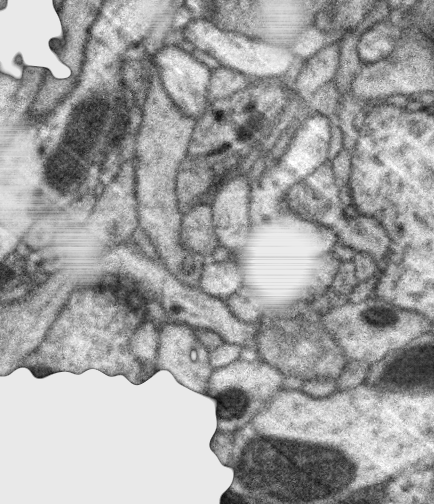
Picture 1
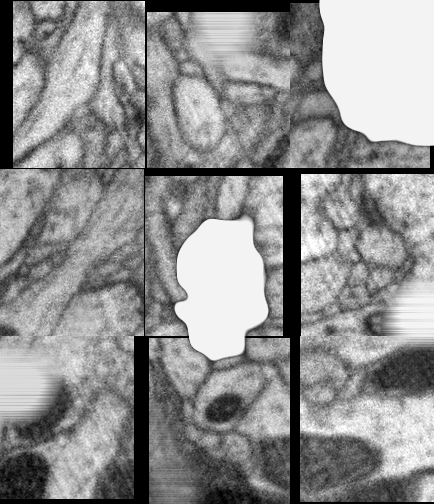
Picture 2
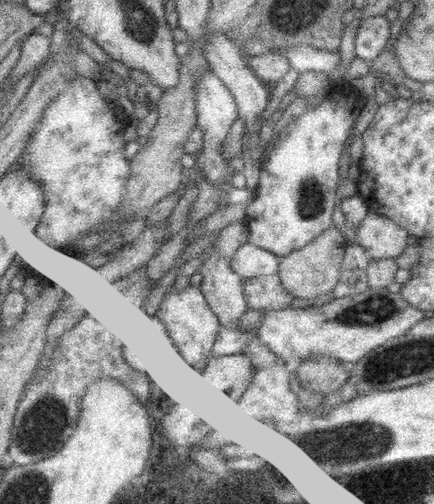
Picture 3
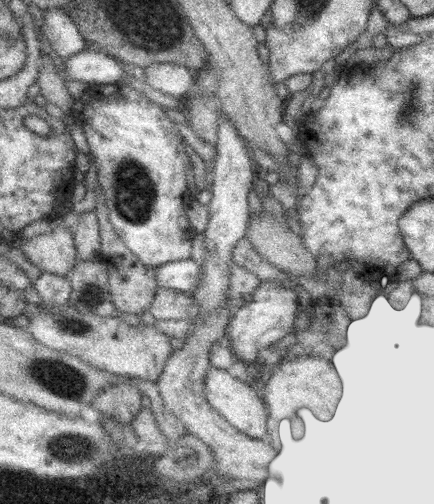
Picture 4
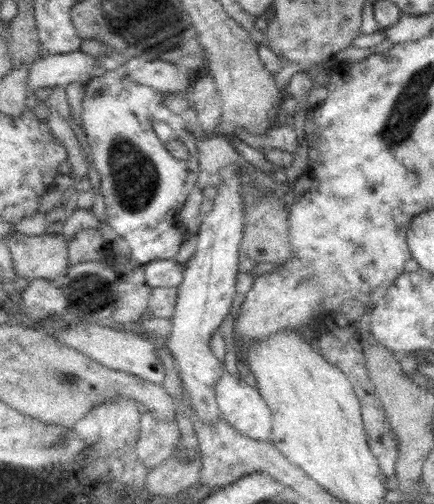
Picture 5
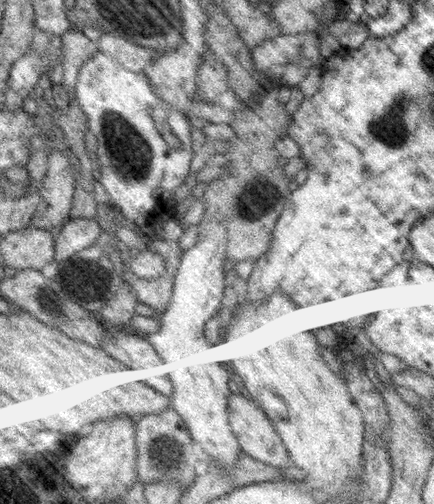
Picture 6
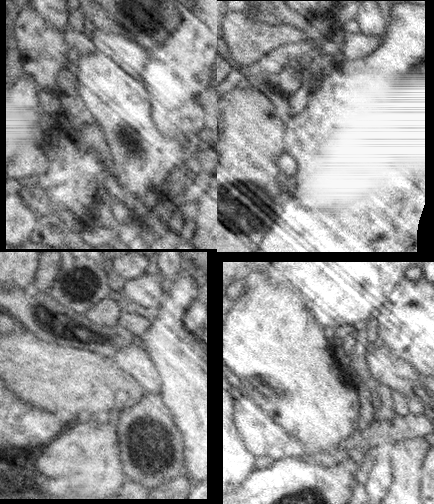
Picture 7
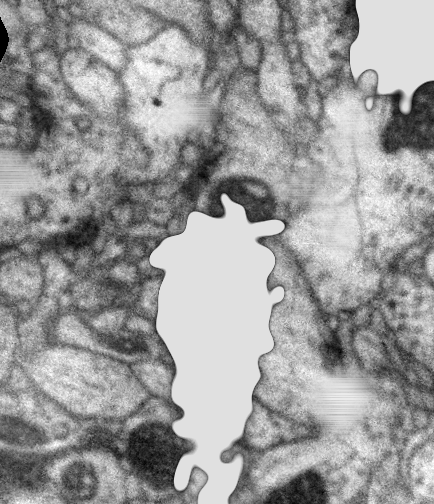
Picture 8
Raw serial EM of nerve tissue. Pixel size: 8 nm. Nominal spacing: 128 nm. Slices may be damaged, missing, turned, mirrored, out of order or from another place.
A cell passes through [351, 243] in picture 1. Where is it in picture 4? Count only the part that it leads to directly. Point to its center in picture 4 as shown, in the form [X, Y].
[56, 252]

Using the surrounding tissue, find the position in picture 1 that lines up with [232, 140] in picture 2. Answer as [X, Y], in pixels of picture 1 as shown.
[230, 129]

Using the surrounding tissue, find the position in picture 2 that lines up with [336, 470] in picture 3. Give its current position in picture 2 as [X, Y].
[335, 481]

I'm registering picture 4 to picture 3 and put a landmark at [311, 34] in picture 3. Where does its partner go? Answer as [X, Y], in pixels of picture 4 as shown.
[131, 45]

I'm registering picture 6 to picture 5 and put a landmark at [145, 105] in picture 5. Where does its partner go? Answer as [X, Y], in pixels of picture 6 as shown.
[142, 95]

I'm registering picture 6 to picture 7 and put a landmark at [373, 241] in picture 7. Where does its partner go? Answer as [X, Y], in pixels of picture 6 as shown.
[380, 231]

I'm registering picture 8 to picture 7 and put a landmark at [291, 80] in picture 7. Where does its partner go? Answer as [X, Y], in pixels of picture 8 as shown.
[300, 79]

